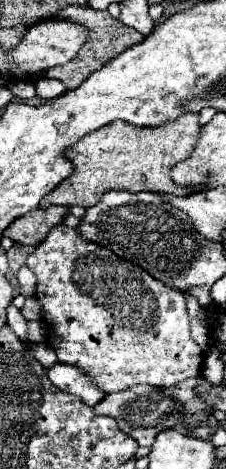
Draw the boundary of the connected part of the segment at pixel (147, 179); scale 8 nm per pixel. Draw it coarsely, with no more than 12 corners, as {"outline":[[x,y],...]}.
{"outline":[[199,114],[159,128],[107,124],[67,148],[73,174],[39,208],[109,190],[187,196],[169,170]]}

